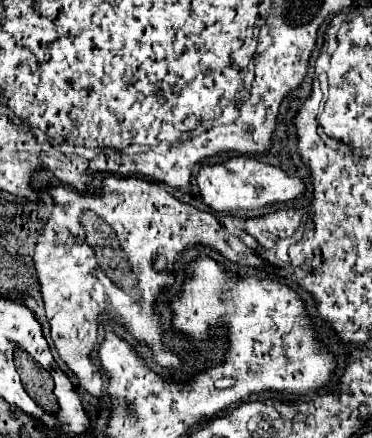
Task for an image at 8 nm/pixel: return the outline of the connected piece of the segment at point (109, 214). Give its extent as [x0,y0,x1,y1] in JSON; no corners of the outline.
[34,176,232,398]

